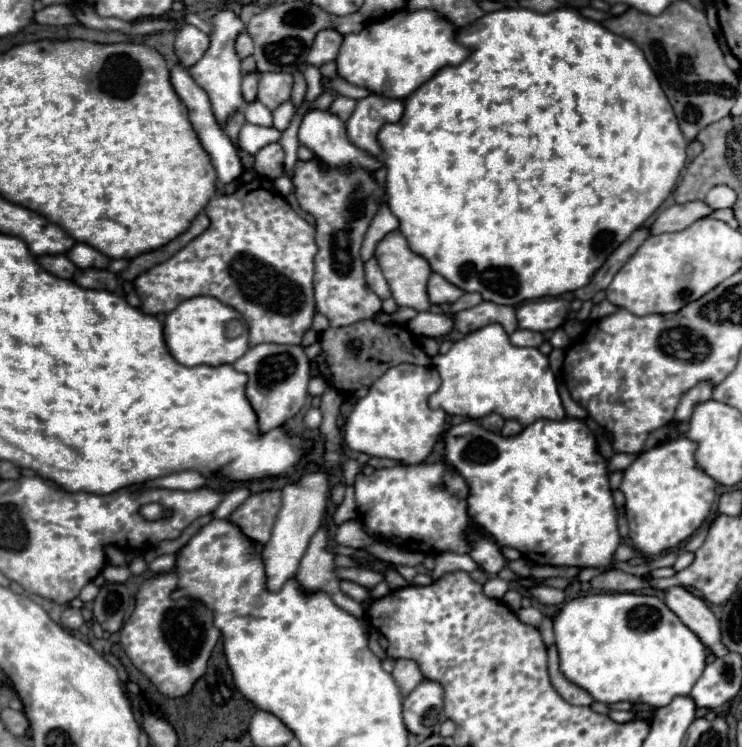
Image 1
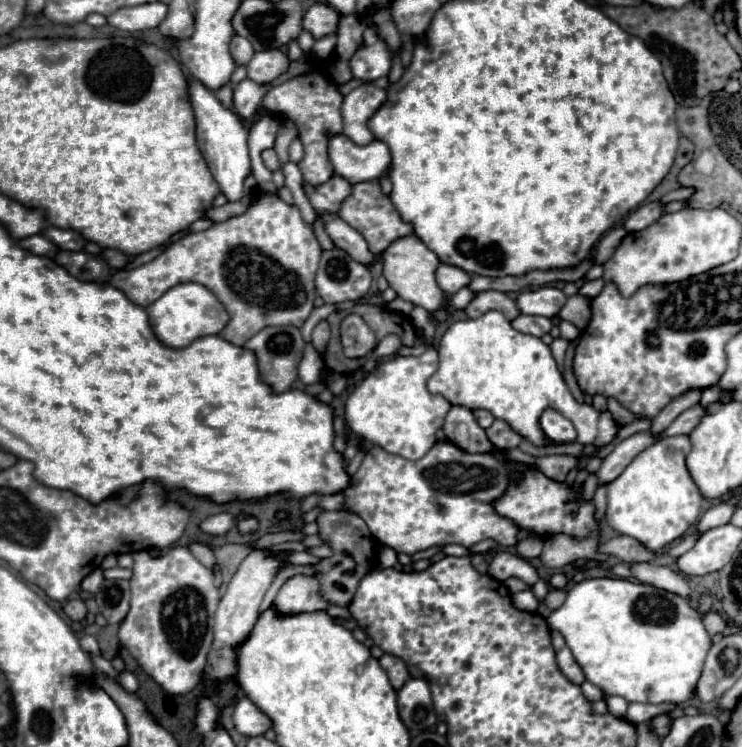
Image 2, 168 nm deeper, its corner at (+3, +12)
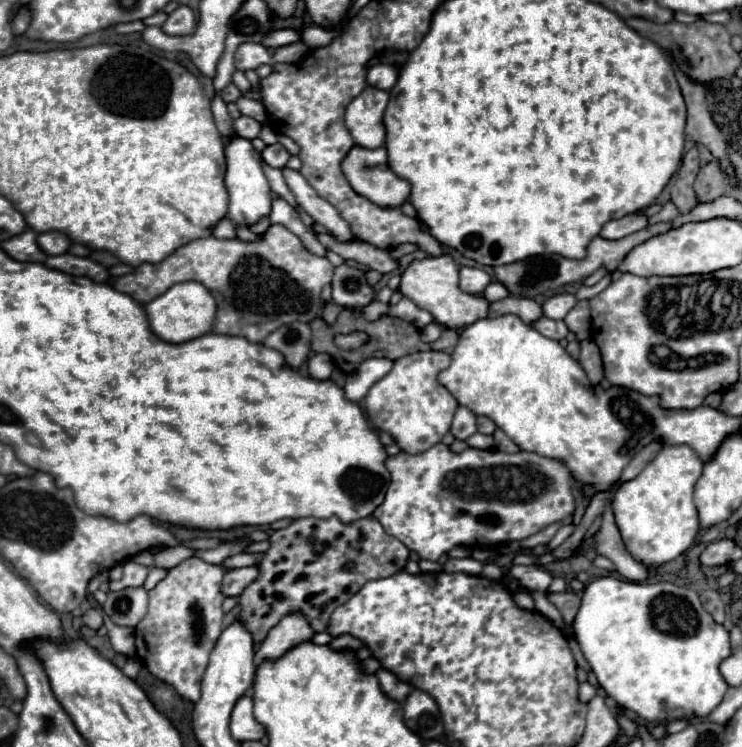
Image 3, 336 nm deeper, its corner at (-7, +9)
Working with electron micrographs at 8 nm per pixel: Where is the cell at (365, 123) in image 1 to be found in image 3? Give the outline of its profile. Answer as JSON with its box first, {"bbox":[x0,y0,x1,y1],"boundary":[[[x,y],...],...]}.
{"bbox":[345,87,389,149],"boundary":[[[367,87],[359,97],[349,103],[345,113],[345,125],[355,145],[365,149],[377,149],[383,145],[385,129],[381,117],[389,103],[389,97],[389,91]]]}

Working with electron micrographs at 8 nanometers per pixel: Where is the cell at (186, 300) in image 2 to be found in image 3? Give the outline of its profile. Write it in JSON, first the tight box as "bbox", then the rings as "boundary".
{"bbox":[145,281,215,343],"boundary":[[[187,281],[173,285],[161,297],[147,303],[145,313],[151,329],[155,331],[155,335],[159,335],[159,339],[167,343],[187,343],[187,339],[197,339],[199,335],[211,331],[215,323],[215,299],[201,283]]]}

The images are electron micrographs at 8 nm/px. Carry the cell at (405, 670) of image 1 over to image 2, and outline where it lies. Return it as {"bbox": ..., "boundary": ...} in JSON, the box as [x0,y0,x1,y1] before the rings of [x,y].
{"bbox":[379,654,409,690],"boundary":[[[383,654],[383,656],[379,658],[379,664],[381,664],[381,668],[387,672],[387,676],[389,676],[389,680],[391,680],[391,686],[393,686],[395,690],[399,690],[401,684],[405,684],[405,680],[409,678],[409,672],[407,672],[405,662],[403,662],[401,658],[397,658],[397,656]]]}

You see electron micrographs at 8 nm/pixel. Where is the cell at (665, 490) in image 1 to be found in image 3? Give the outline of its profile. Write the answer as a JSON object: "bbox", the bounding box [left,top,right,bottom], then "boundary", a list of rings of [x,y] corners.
{"bbox":[611,445,703,567],"boundary":[[[665,445],[657,457],[631,481],[623,483],[611,503],[627,551],[645,565],[659,567],[687,551],[699,535],[701,523],[693,501],[693,487],[703,461],[691,447]]]}

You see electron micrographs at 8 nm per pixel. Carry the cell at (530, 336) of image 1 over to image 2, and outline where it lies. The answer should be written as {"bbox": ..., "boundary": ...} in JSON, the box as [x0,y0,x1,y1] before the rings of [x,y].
{"bbox":[511,314,553,336],"boundary":[[[527,314],[517,316],[517,320],[513,320],[511,324],[515,330],[519,330],[523,334],[531,334],[531,336],[543,336],[553,326],[551,320],[545,316],[527,316]]]}

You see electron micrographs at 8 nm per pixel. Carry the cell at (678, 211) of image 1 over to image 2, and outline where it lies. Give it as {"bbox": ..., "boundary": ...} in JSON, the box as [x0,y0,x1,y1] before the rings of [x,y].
{"bbox":[623,202,663,232],"boundary":[[[659,202],[643,204],[627,214],[627,218],[623,220],[623,228],[627,232],[639,232],[639,230],[647,228],[649,224],[657,222],[661,218],[661,214],[663,214],[663,206]]]}

